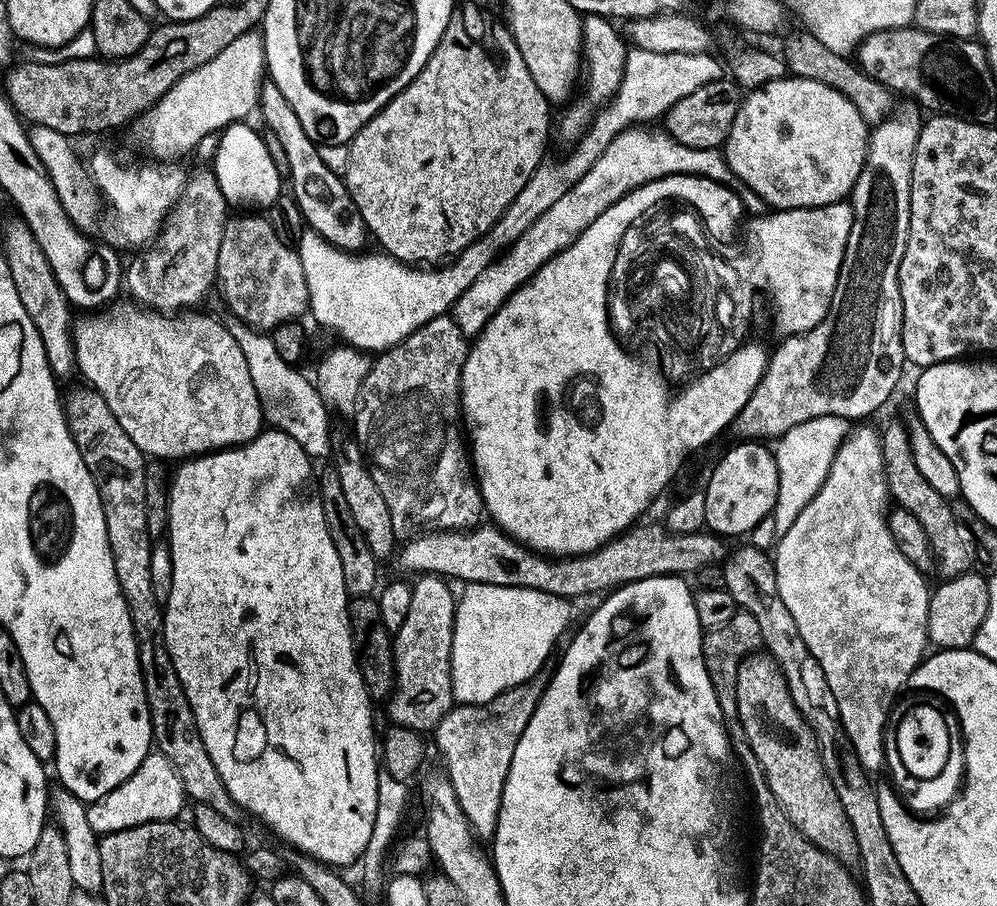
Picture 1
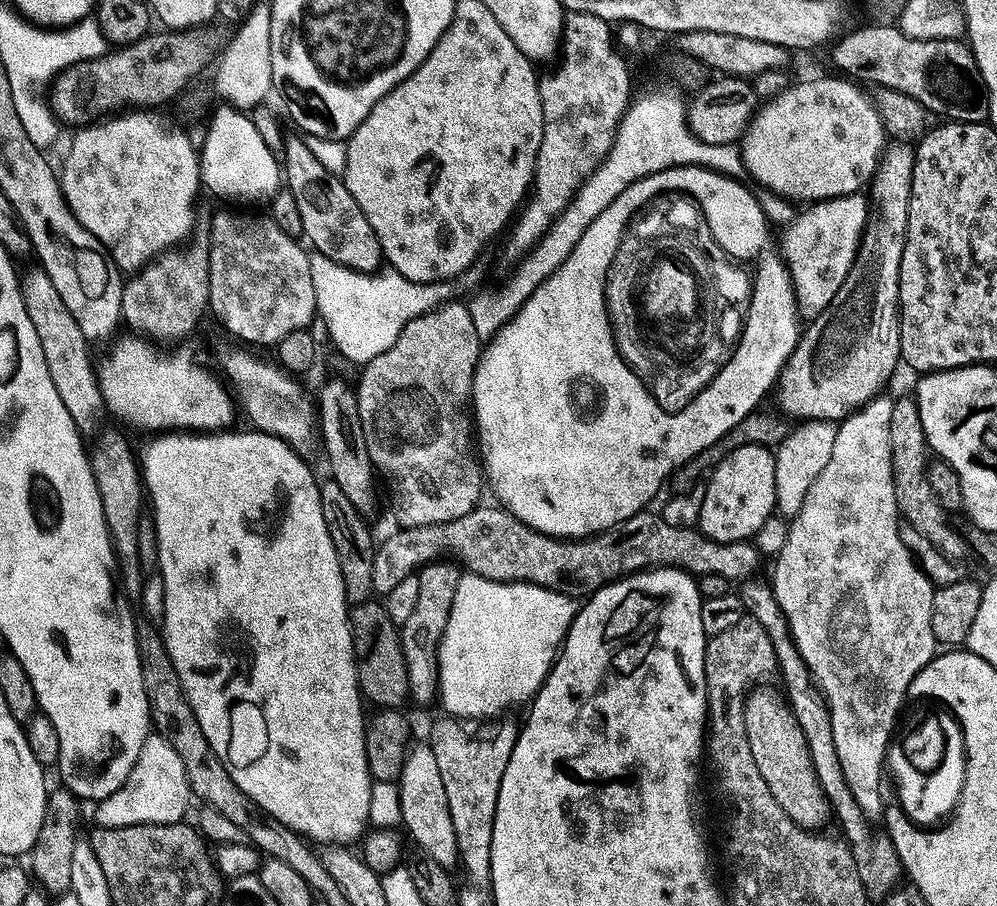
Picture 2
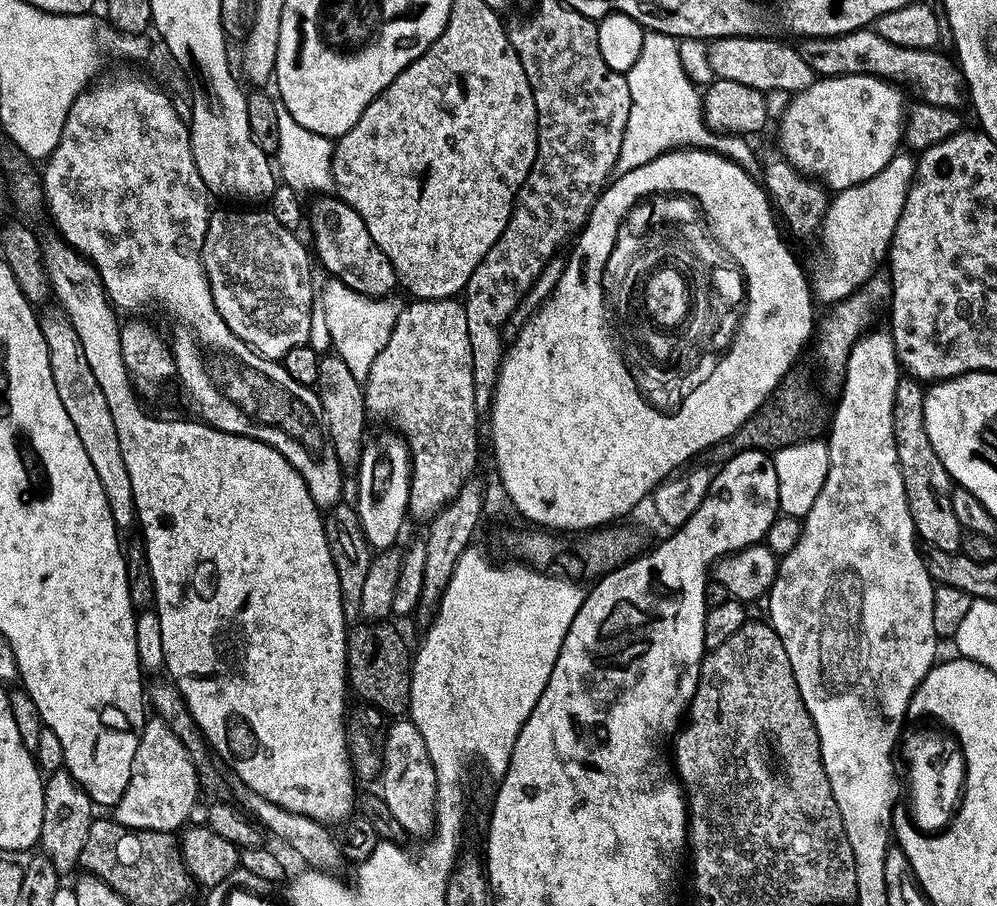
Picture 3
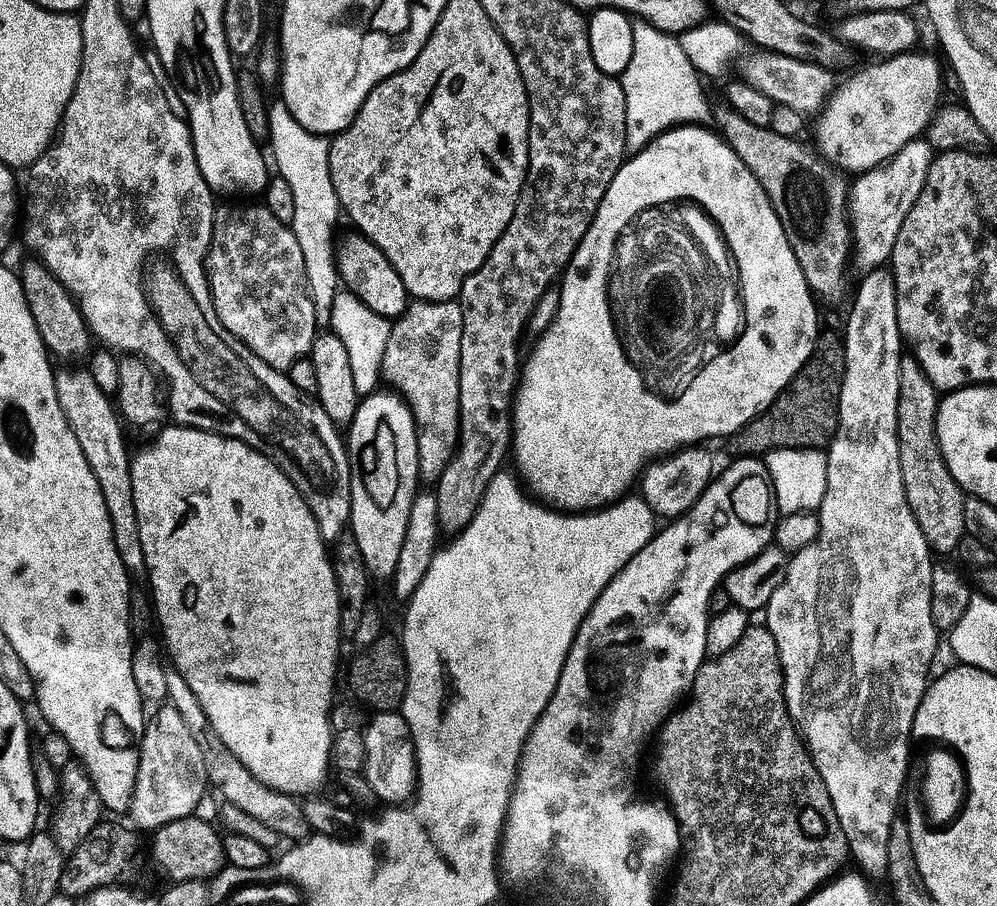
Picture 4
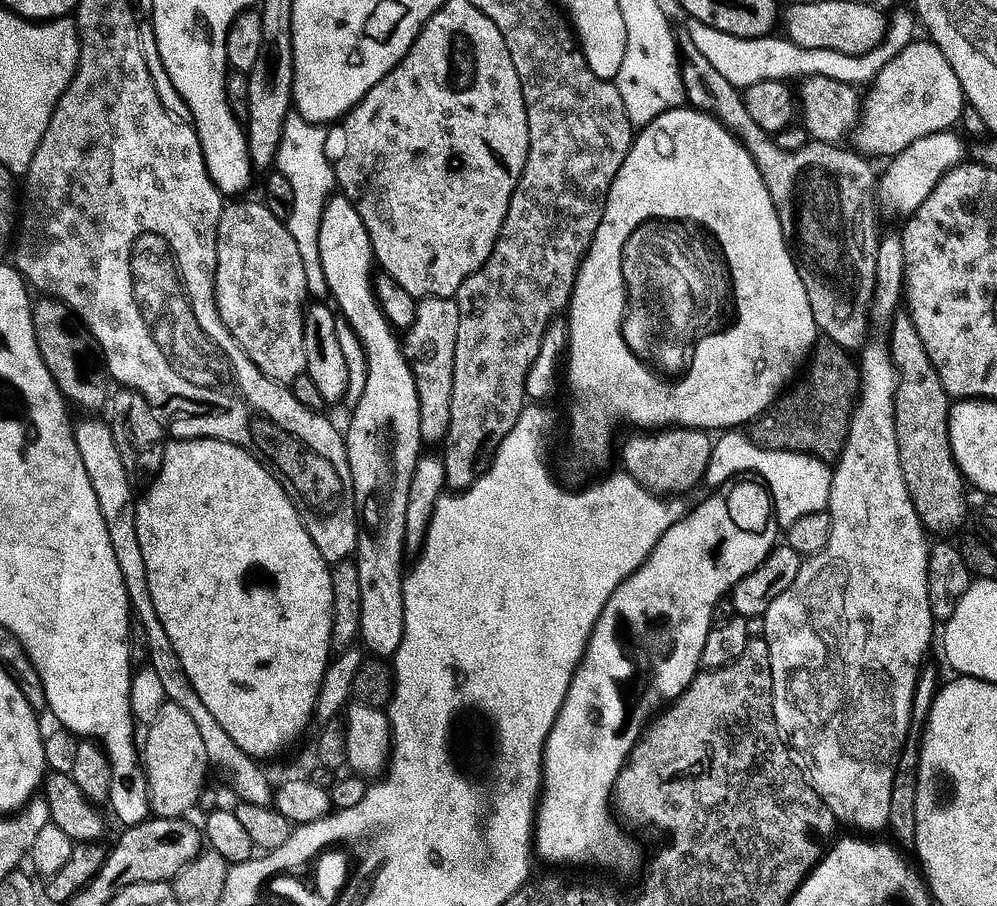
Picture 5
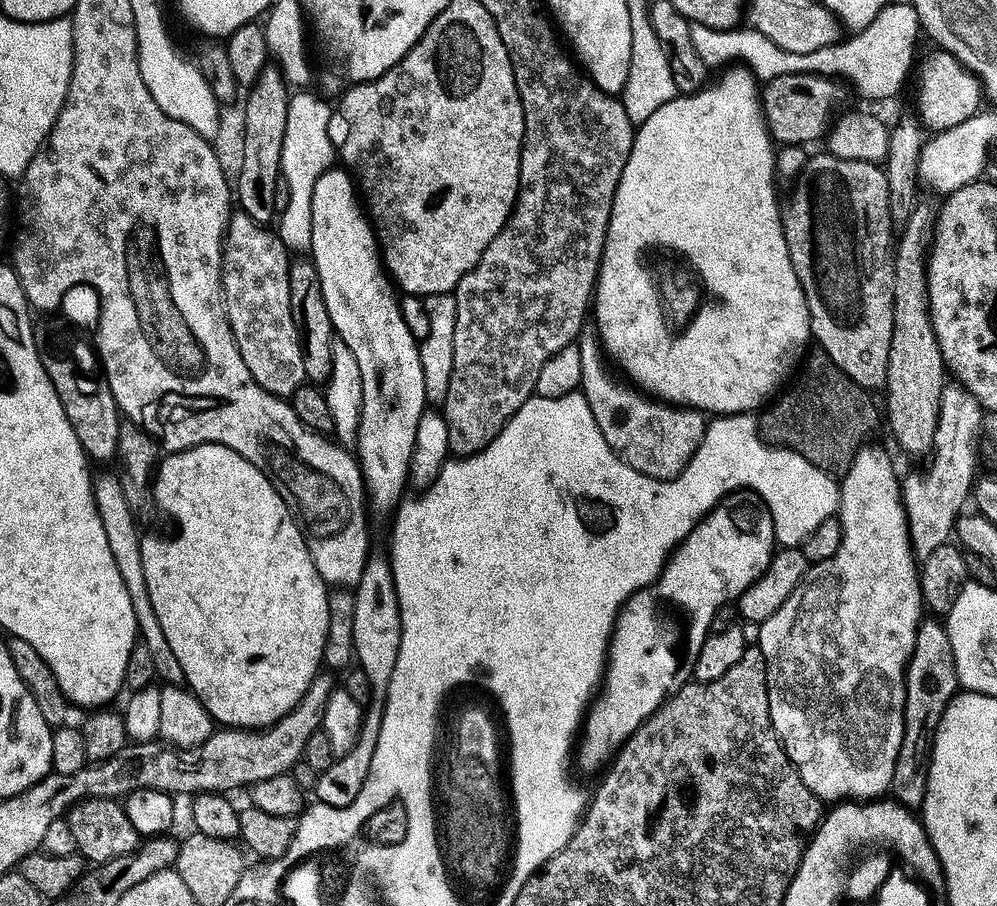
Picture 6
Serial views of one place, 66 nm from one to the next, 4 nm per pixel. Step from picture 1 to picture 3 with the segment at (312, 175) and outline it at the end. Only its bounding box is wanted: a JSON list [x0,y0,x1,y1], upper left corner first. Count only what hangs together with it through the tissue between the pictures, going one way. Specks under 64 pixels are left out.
[310,198,398,300]

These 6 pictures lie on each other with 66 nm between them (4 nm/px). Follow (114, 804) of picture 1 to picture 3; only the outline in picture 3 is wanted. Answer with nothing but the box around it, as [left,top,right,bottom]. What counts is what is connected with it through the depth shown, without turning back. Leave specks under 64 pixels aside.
[114,719,202,833]

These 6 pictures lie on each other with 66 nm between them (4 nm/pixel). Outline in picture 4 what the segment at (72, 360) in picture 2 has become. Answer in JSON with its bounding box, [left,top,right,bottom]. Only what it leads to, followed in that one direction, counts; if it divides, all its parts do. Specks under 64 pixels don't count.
[56,370,148,582]

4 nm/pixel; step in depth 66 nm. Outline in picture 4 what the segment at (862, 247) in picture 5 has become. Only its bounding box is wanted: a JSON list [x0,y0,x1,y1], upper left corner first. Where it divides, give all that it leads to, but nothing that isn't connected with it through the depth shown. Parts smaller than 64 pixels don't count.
[714,107,854,304]

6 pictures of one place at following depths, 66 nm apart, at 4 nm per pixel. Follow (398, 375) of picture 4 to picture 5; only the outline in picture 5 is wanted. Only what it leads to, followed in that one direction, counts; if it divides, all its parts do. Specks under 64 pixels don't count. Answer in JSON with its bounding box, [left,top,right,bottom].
[403,296,458,445]

